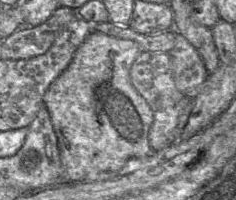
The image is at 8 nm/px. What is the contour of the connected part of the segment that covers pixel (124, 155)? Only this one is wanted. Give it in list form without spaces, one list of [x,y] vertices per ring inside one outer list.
[[[94,31],[78,47],[68,67],[45,92],[43,102],[49,111],[58,139],[66,181],[94,181],[107,172],[118,171],[131,158],[155,152],[152,151],[148,140],[154,118],[153,112],[130,79],[130,68],[141,52],[140,45],[132,40]]]

